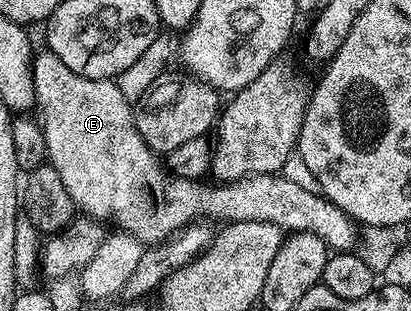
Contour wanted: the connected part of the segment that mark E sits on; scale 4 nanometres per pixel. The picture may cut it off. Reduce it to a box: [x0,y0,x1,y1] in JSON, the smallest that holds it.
[32,49,358,252]

